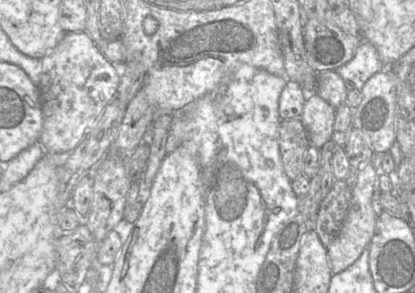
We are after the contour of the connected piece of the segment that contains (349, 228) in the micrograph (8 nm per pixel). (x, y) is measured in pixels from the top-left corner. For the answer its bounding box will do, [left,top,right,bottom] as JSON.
[327,162,380,275]

